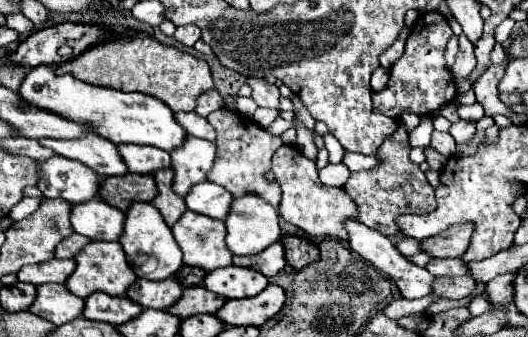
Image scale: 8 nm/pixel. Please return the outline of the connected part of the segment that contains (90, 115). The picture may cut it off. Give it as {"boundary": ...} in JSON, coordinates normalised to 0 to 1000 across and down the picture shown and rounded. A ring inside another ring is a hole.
{"boundary":[[[74,193],[59,205],[47,223],[47,240],[40,240],[36,288],[74,323],[85,323],[93,335],[104,335],[112,347],[123,347],[131,359],[150,359],[157,371],[169,365],[169,377],[214,418],[225,424],[263,424],[263,430],[290,430],[313,448],[324,448],[331,436],[343,436],[350,412],[347,377],[328,353],[328,329],[313,318],[301,294],[271,276],[233,276],[222,264],[199,264],[180,258],[169,246],[153,246],[134,223],[104,223],[104,199],[97,193]]]}

